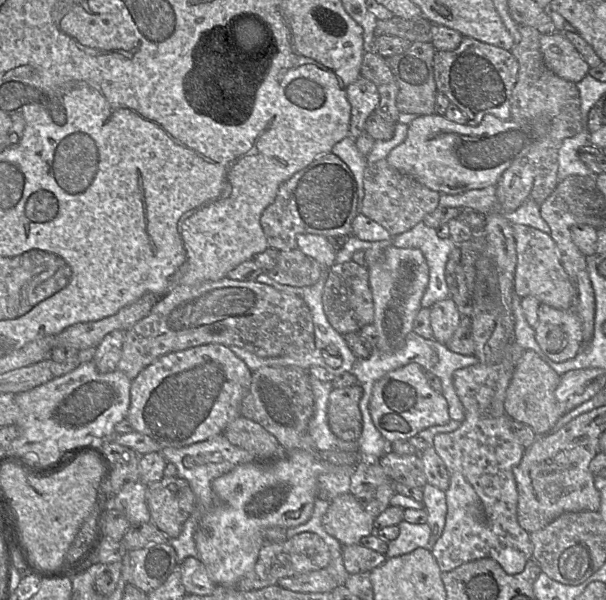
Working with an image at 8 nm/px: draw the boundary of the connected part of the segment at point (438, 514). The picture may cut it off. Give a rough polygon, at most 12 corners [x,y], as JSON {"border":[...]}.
{"border":[[428,483],[423,504],[433,548],[446,524],[446,494]]}

